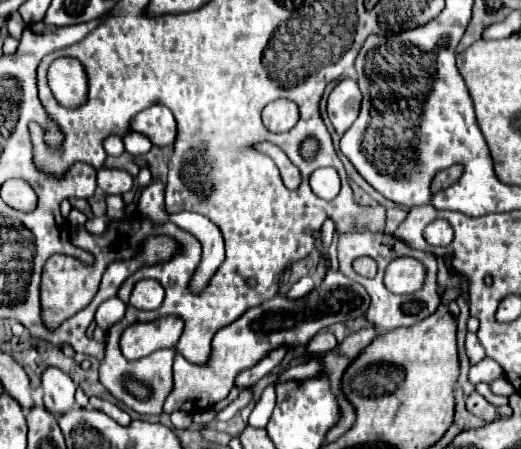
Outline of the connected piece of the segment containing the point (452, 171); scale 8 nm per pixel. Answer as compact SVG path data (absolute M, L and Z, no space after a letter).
M454 165L454 167L450 167L450 169L440 171L440 173L432 179L432 193L442 191L442 189L454 185L454 181L458 181L458 177L462 175L462 169L464 169L462 165Z

